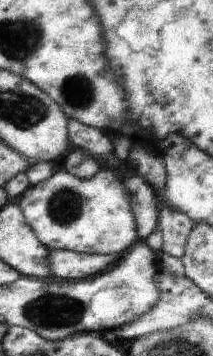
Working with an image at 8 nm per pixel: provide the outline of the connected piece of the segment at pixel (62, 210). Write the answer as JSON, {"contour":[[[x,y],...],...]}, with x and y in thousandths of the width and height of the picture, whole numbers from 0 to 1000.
{"contour":[[[601,466],[479,475],[418,503],[371,503],[362,492],[333,492],[319,480],[263,480],[216,511],[131,525],[75,570],[103,590],[122,624],[141,632],[178,674],[221,691],[235,705],[254,699],[310,699],[404,713],[554,716],[596,705],[620,685],[653,674],[643,654],[643,621],[620,593],[620,559],[587,511],[620,483]]]}

